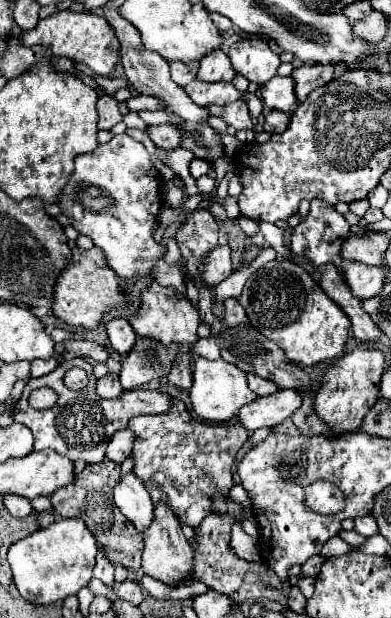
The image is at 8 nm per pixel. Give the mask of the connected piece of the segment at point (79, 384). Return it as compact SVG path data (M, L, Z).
M72 368L65 374L64 383L73 391L81 391L87 387L87 373L83 369Z

